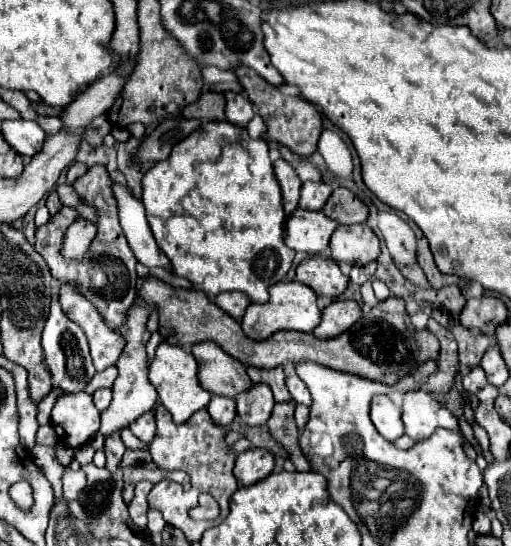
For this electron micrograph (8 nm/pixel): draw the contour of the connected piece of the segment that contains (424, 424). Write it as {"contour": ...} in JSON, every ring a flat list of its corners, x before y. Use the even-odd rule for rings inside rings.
{"contour":[[424,389,404,395,402,421,406,435,410,435,414,441,428,439,436,427,458,431,456,417]]}

